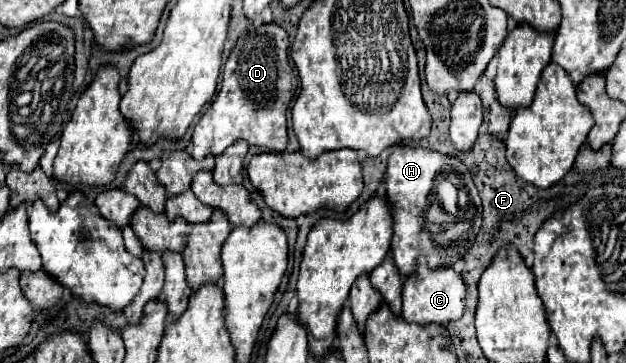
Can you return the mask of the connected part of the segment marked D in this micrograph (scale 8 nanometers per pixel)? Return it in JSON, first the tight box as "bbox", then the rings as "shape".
{"bbox":[193,23,295,157],"shape":[[[277,23],[249,27],[233,47],[223,73],[221,91],[193,131],[193,157],[219,155],[235,139],[261,145],[267,151],[287,147],[287,107],[295,95],[295,75],[289,65],[289,35]]]}

